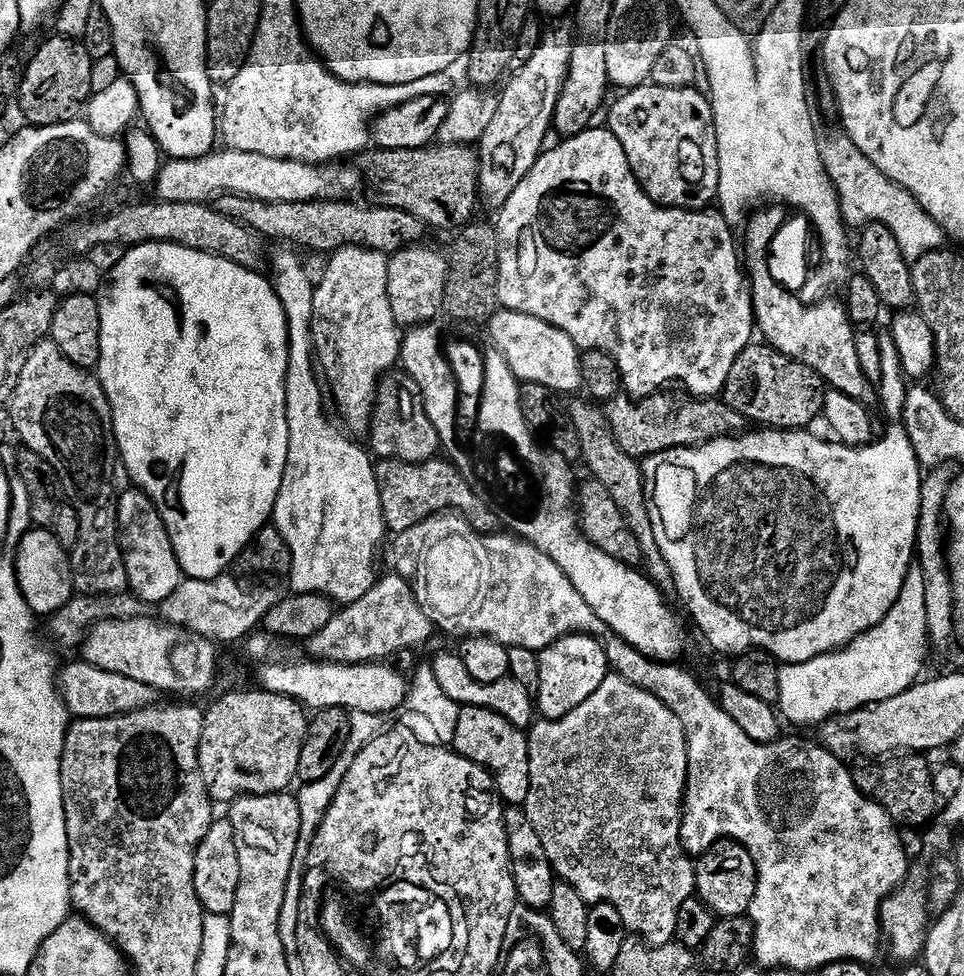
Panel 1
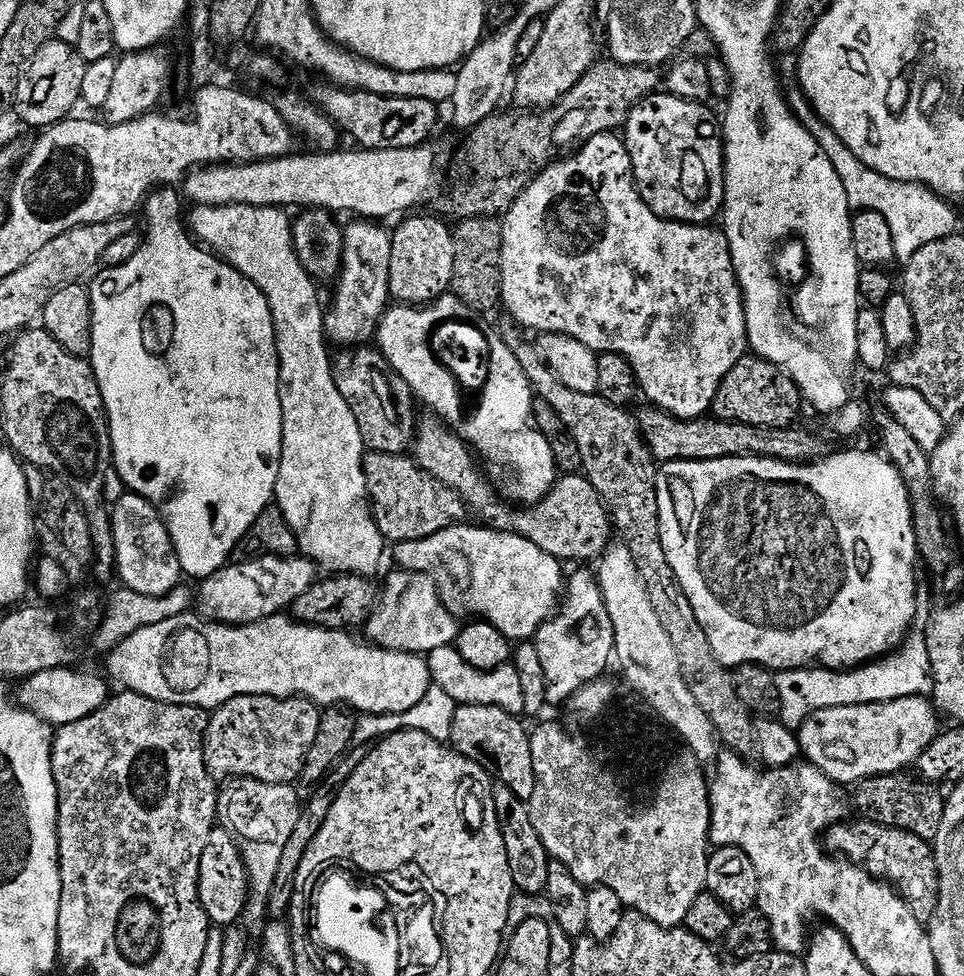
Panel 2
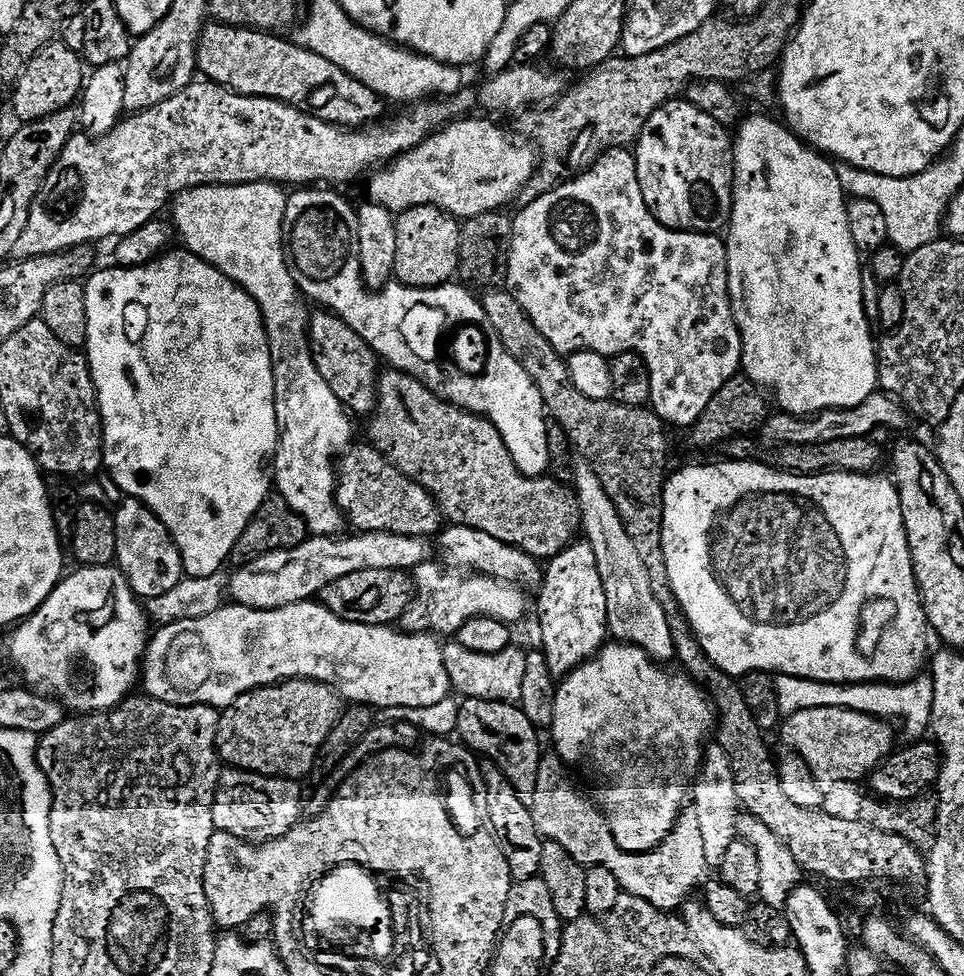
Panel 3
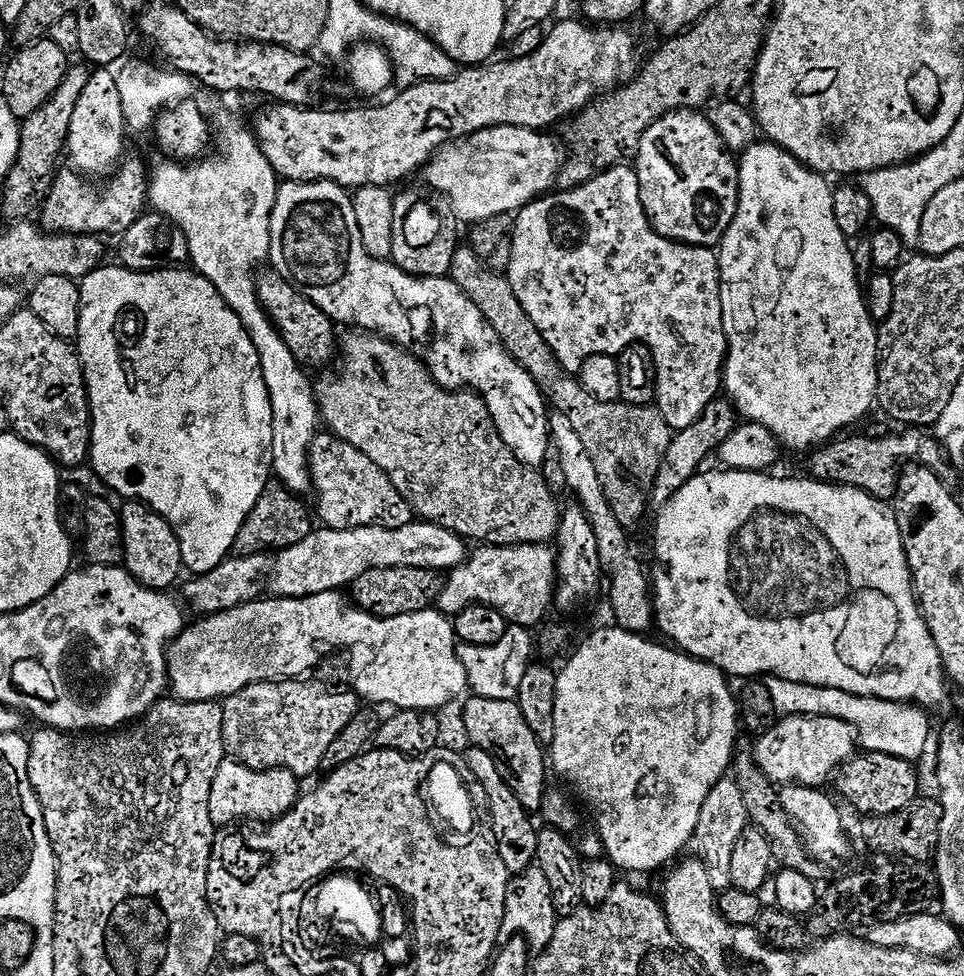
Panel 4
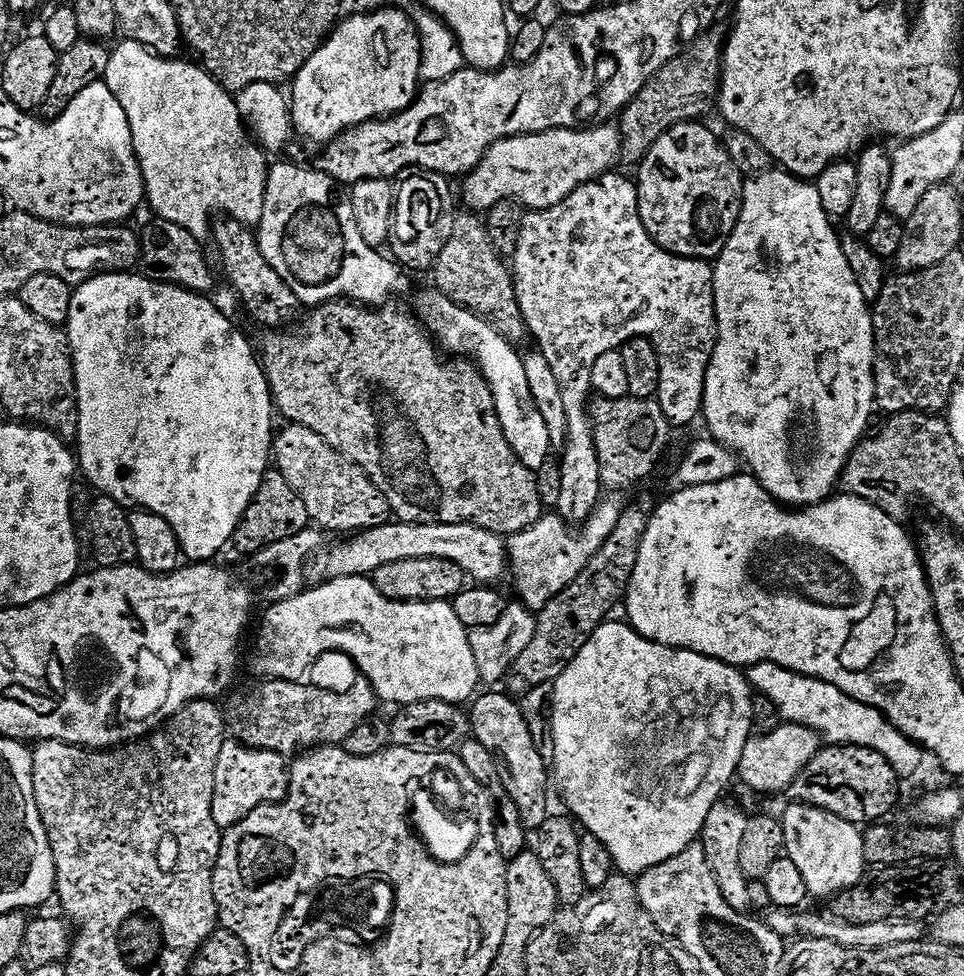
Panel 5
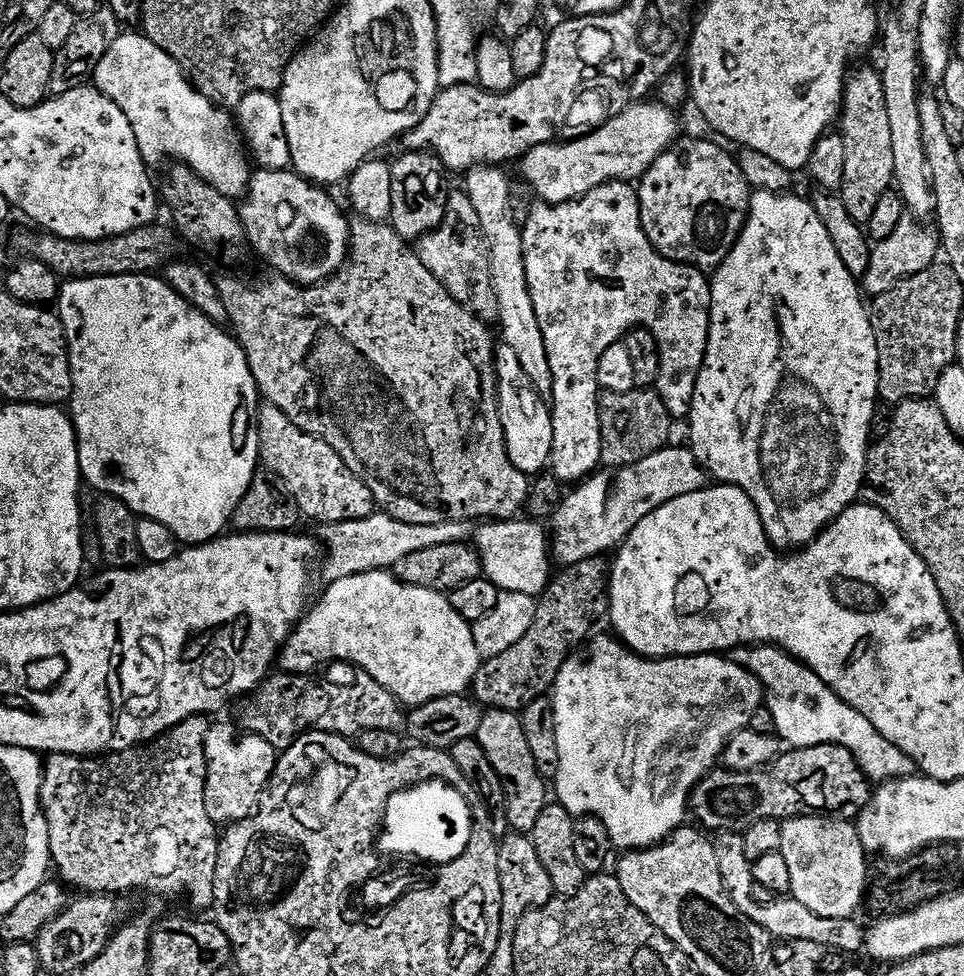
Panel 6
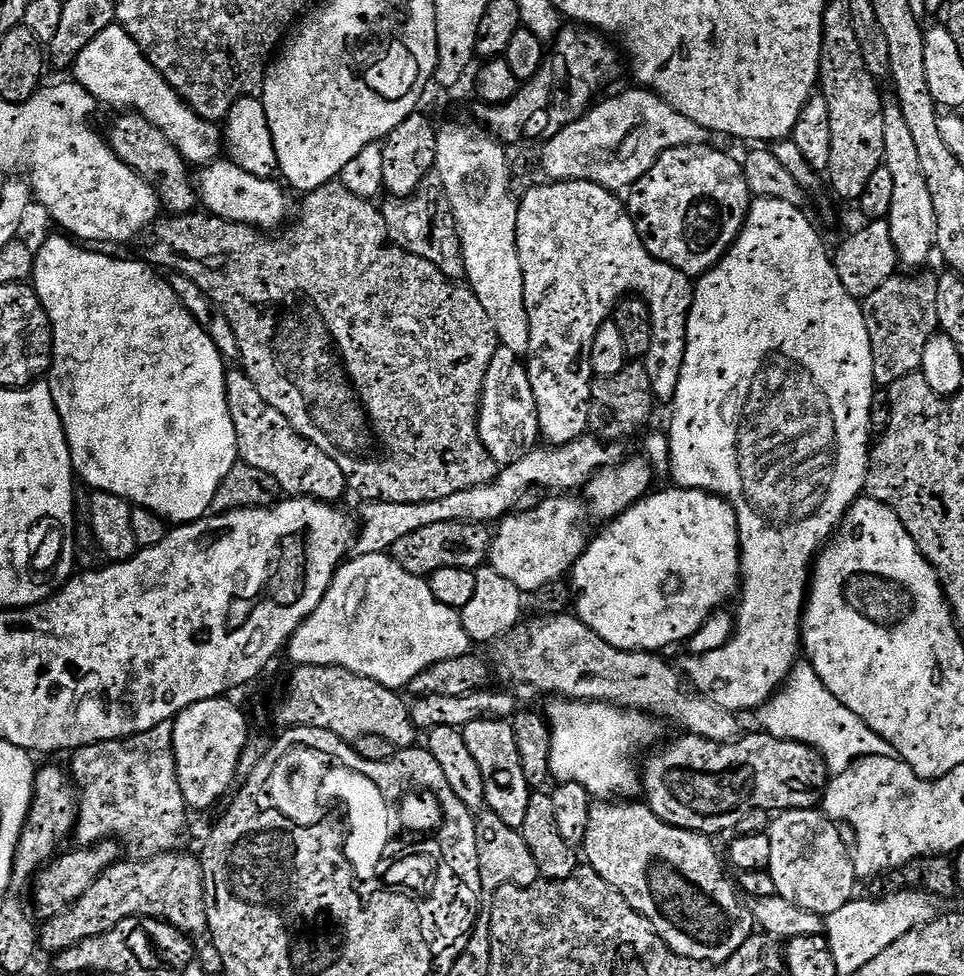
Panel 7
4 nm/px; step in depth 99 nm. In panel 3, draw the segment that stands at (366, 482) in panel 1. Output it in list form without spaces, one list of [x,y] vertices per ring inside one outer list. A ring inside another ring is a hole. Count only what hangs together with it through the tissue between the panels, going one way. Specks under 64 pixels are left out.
[[[230,184],[189,188],[180,193],[170,204],[171,223],[184,239],[183,247],[208,264],[214,265],[226,278],[230,278],[244,292],[252,296],[264,319],[268,345],[274,366],[274,398],[276,417],[280,427],[280,440],[276,444],[274,461],[274,488],[286,502],[304,519],[312,536],[339,537],[346,528],[346,517],[336,505],[336,477],[338,457],[347,452],[352,440],[352,420],[349,409],[330,390],[326,378],[318,374],[314,366],[311,346],[308,342],[310,312],[304,309],[305,297],[288,269],[286,255],[286,214],[288,196],[279,184]]]

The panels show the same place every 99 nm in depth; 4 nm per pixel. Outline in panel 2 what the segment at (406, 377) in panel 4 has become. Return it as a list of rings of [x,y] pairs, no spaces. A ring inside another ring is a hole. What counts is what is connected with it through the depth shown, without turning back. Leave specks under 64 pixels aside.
[[[428,414],[416,425],[414,441],[414,459],[423,472],[429,472],[438,482],[442,482],[450,490],[454,490],[463,498],[465,504],[473,513],[481,516],[487,527],[498,532],[513,532],[515,536],[526,538],[538,546],[538,550],[546,550],[555,560],[567,562],[576,560],[580,552],[588,552],[592,548],[592,539],[596,536],[597,553],[607,552],[610,537],[614,528],[610,523],[606,505],[594,486],[583,474],[574,476],[561,475],[556,485],[548,491],[541,504],[520,506],[516,512],[508,512],[509,505],[505,503],[499,492],[490,483],[482,468],[476,465],[477,457],[473,449],[439,415]]]

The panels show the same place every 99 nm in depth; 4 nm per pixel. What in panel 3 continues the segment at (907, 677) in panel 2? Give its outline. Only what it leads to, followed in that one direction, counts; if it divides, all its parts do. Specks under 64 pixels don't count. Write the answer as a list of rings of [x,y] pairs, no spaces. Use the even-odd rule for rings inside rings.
[[[781,676],[776,680],[780,711],[790,717],[798,711],[818,707],[844,708],[882,718],[886,712],[928,712],[928,678],[917,678],[906,684],[822,684],[813,680],[799,680],[797,676]]]

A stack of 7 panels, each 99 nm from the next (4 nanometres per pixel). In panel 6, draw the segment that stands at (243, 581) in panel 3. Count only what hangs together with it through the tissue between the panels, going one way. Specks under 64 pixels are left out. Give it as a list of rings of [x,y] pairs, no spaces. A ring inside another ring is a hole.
[[[513,518],[484,522],[480,526],[474,547],[480,555],[480,567],[486,579],[498,586],[501,592],[518,591],[535,598],[543,594],[554,576],[550,536],[545,525],[531,518]]]

